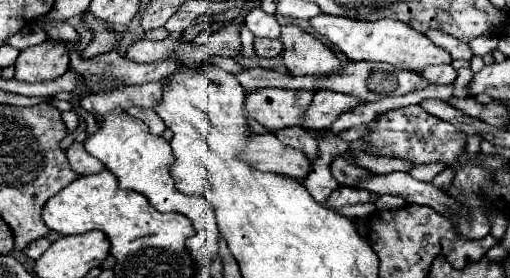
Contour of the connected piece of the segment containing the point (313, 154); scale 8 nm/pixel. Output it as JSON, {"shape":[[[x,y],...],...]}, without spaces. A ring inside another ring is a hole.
{"shape":[[[289,127],[285,131],[277,131],[275,135],[281,139],[281,143],[303,151],[311,163],[317,159],[317,155],[319,155],[317,139],[315,139],[315,135],[309,135],[309,131],[303,131],[299,127]]]}

